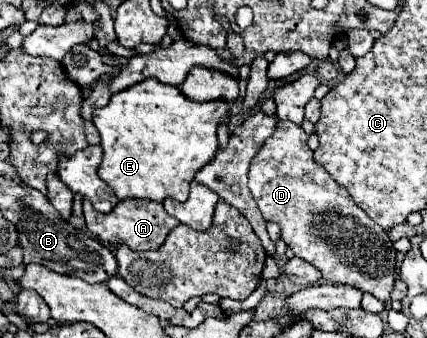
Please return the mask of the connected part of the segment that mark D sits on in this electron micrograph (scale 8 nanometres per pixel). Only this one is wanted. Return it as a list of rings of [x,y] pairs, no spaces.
[[[278,122],[276,132],[254,156],[248,188],[264,216],[282,228],[282,240],[298,258],[308,260],[332,284],[354,286],[362,292],[390,302],[394,288],[396,250],[384,228],[362,212],[346,188],[342,188],[312,156],[304,130],[292,122]]]

